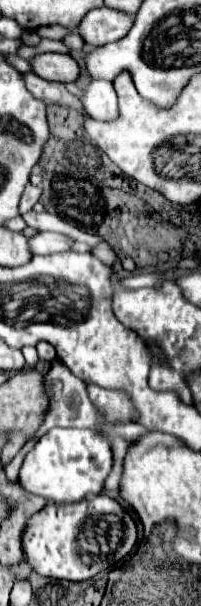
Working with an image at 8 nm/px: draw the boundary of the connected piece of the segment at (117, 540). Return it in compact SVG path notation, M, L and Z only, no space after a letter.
M107 493L79 503L47 503L23 531L27 563L45 577L85 581L125 559L137 543L135 519Z

